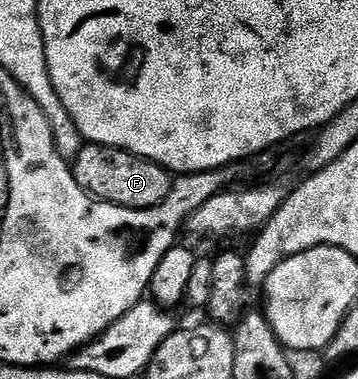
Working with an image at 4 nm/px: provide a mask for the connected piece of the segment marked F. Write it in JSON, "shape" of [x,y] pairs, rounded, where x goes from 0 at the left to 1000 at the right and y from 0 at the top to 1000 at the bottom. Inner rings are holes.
{"shape":[[[257,380],[229,383],[198,446],[221,496],[240,501],[257,522],[369,554],[408,554],[455,538],[478,507],[486,475],[475,451],[422,422],[332,391]]]}

